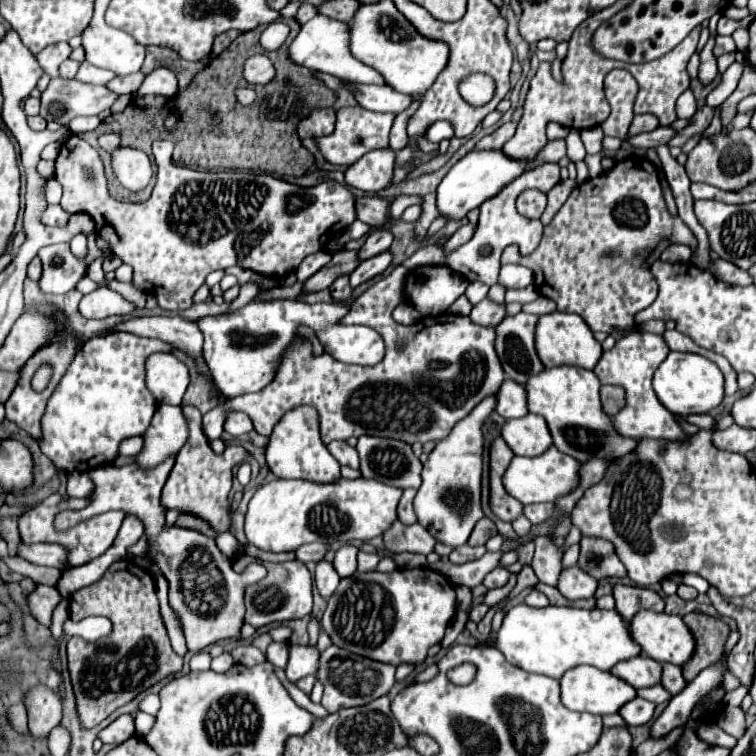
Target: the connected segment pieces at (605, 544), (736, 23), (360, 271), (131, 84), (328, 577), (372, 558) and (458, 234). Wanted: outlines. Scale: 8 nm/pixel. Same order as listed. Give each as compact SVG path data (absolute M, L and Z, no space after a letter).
M584 536L580 546L582 546L582 552L580 552L578 564L596 580L626 576L626 568L622 566L620 558L616 556L614 544L610 540Z
M722 16L722 18L718 20L718 34L720 34L720 36L730 36L734 30L746 28L746 26L750 24L750 20L752 20L752 16L744 18L744 20L730 20L730 18Z
M386 250L386 252L378 254L378 256L374 256L374 258L366 260L366 262L360 262L358 268L350 274L350 284L352 284L352 288L356 288L358 284L362 284L362 282L366 282L366 280L370 280L370 278L382 274L390 264L392 264L392 252L390 252L390 250Z
M136 72L136 74L130 74L130 76L116 76L114 80L108 82L108 88L110 92L114 90L116 94L134 94L136 88L142 84L142 74Z
M320 560L316 564L314 578L316 578L316 588L318 588L318 592L320 592L320 596L324 600L328 600L334 594L334 590L338 588L338 582L340 582L338 574L334 572L334 566L330 562L326 562L326 560Z
M358 552L358 572L366 572L366 570L374 570L376 564L380 562L378 554L366 554L366 552Z
M466 224L466 226L458 228L458 230L452 234L452 238L448 240L448 244L444 246L444 250L454 250L454 248L466 244L466 242L474 236L474 230L476 230L476 224Z

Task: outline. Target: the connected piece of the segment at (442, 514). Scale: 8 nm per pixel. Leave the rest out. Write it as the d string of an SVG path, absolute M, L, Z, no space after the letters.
M496 396L484 398L464 420L450 432L448 440L436 444L430 452L424 470L422 486L414 498L414 512L418 522L442 544L452 548L466 544L474 524L484 516L480 506L480 478L482 478L482 422L496 408Z

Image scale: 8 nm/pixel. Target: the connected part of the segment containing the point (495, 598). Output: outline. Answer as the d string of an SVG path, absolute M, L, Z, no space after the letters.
M512 574L512 576L510 576L510 580L508 580L506 586L503 586L502 588L488 590L483 603L488 605L489 607L495 605L499 601L504 599L512 591L514 586L516 586L516 574Z

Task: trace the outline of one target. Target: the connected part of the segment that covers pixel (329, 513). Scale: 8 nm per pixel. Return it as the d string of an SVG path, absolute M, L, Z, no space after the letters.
M340 478L334 484L316 484L310 480L272 480L260 486L252 496L244 530L250 544L270 552L298 550L308 542L366 542L380 536L398 518L396 506L400 496L400 488L392 488L370 478Z

